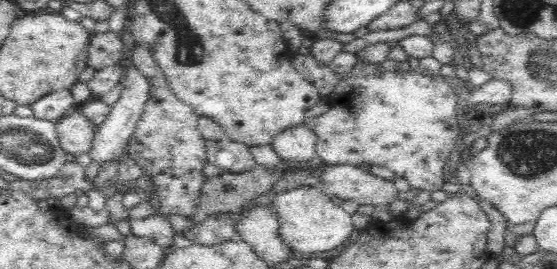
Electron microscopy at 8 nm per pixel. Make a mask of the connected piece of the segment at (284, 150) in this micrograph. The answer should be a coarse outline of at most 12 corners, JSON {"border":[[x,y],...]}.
{"border":[[305,124],[279,132],[271,146],[284,162],[317,158]]}

